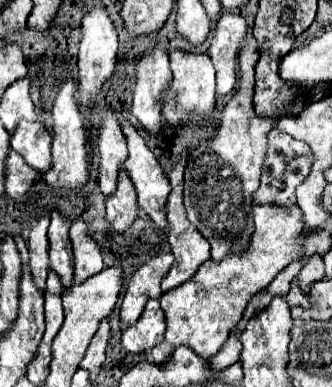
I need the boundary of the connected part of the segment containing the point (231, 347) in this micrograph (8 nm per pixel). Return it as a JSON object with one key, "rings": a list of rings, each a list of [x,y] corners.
{"rings":[[[228,337],[228,341],[224,343],[224,347],[220,349],[220,353],[216,353],[216,357],[208,359],[212,369],[224,369],[232,363],[236,363],[240,357],[240,341],[236,341],[236,337]]]}

